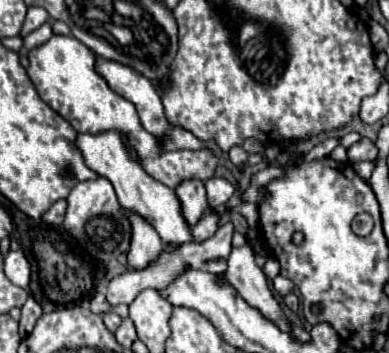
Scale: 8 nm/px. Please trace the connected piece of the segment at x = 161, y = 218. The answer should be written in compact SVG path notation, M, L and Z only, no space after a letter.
M114 130L100 132L100 134L84 132L84 134L76 136L76 146L82 152L86 166L94 168L94 172L98 172L100 176L104 176L106 180L112 182L120 206L134 208L134 212L142 212L142 216L146 216L146 220L150 220L150 224L154 224L154 228L162 236L162 240L174 240L174 244L184 244L184 242L192 240L190 228L188 228L186 220L182 220L180 204L178 204L178 198L174 196L174 192L170 192L170 188L166 188L164 184L158 184L158 180L154 180L152 176L146 176L146 170L138 164L138 160L124 146L122 136L118 132L114 132Z

